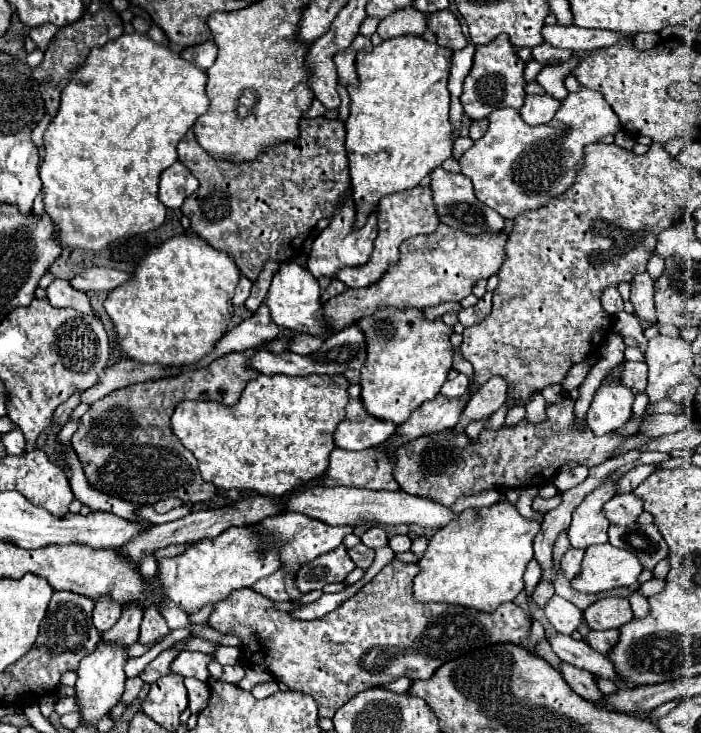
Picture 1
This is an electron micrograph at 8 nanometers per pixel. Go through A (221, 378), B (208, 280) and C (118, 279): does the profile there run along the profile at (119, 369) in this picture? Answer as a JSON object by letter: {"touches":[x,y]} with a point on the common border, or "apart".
{"A":{"touches":[135,383]},"B":{"touches":[152,364]},"C":"apart"}

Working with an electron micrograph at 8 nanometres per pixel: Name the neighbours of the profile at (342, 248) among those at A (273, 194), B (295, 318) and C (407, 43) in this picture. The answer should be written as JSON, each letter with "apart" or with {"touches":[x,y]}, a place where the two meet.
{"A":{"touches":[339,206]},"B":{"touches":[311,272]},"C":{"touches":[355,214]}}

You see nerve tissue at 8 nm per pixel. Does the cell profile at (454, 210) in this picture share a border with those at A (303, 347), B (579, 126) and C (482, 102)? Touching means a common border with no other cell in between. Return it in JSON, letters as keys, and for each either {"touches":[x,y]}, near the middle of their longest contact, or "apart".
{"A":"apart","B":{"touches":[482,201]},"C":"apart"}

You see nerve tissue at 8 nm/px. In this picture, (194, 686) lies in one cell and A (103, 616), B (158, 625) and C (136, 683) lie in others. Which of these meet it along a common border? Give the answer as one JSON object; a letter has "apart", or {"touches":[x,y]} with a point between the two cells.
{"A":"apart","B":"apart","C":"apart"}

